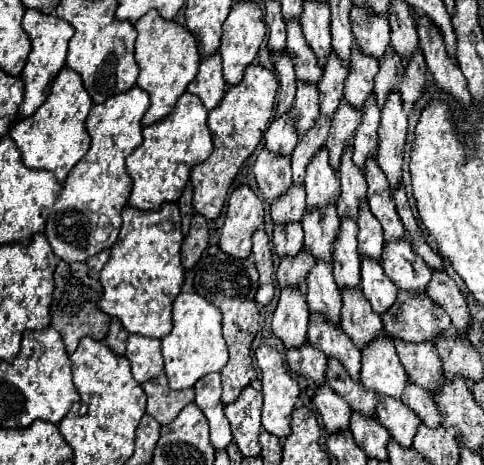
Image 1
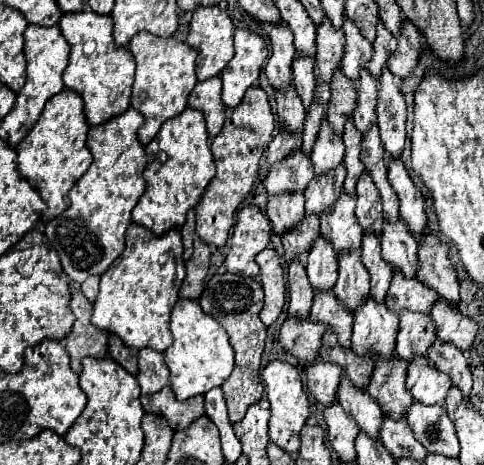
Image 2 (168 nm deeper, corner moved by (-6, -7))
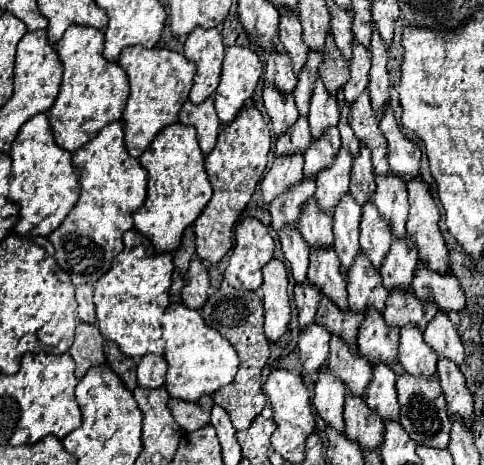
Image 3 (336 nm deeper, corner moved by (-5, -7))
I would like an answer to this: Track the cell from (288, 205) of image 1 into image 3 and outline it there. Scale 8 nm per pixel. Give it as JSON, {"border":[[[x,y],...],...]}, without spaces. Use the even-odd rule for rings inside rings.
{"border":[[[300,117],[298,123],[284,135],[276,139],[276,157],[286,155],[304,155],[304,151],[310,147],[312,135],[308,129],[308,119]]]}

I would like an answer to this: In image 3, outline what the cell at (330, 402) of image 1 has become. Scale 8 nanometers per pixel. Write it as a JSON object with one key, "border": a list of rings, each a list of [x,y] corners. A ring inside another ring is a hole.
{"border":[[[312,323],[308,329],[300,333],[298,349],[304,375],[310,375],[314,379],[318,371],[326,367],[326,359],[330,355],[330,333],[326,331],[326,327]]]}

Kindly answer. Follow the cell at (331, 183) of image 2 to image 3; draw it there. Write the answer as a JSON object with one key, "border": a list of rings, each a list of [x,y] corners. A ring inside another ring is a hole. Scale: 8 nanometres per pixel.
{"border":[[[330,129],[320,137],[320,141],[312,141],[310,149],[304,153],[304,175],[316,177],[318,171],[322,171],[330,161],[336,159],[338,151],[342,147],[340,133],[336,129]]]}

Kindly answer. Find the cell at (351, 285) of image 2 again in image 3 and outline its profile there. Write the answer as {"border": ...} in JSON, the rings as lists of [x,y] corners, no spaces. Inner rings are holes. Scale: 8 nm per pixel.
{"border":[[[346,195],[336,209],[334,209],[334,251],[340,259],[340,271],[346,275],[350,265],[354,265],[356,255],[360,253],[358,247],[358,231],[360,231],[360,215],[362,207]]]}

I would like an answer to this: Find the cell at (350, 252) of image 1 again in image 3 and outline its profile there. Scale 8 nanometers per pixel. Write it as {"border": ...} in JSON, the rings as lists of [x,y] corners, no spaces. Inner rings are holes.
{"border":[[[340,149],[336,161],[318,173],[316,177],[316,203],[318,207],[332,215],[332,209],[338,205],[338,201],[348,193],[350,185],[350,169],[352,169],[352,157],[346,149]]]}

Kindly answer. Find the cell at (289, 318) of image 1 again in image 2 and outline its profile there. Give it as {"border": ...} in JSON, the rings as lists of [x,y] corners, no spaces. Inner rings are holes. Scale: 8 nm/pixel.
{"border":[[[293,259],[289,263],[287,279],[289,279],[289,315],[305,319],[311,311],[313,287],[307,279],[307,271],[301,259]]]}

